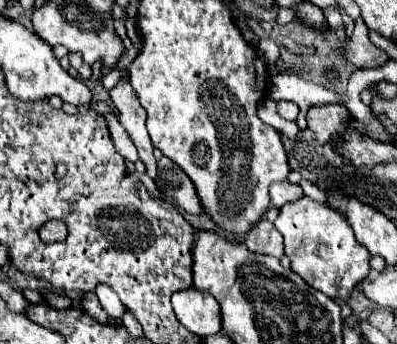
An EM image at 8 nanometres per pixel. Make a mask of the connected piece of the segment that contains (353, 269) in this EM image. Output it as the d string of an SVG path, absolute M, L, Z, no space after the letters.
M302 198L282 206L274 226L284 236L284 254L290 258L290 268L302 276L306 284L324 292L332 300L346 300L368 276L370 252L356 240L354 230L336 210L310 198Z

